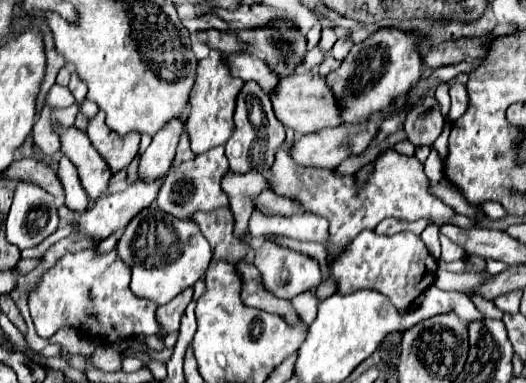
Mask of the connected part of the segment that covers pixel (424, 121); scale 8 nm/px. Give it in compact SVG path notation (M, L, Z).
M424 95L408 113L404 121L404 131L408 139L418 145L432 145L442 133L444 117L440 113L440 103L434 95Z

